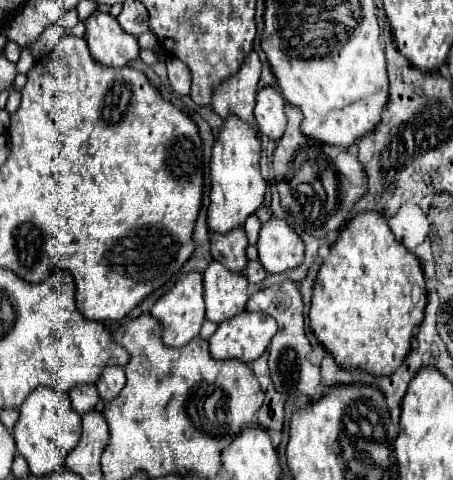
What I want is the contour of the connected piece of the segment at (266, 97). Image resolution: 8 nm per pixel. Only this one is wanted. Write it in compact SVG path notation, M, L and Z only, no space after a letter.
M266 86L258 92L254 116L256 116L256 126L262 136L266 136L270 140L282 138L282 134L286 130L284 106L286 106L286 100L282 98L280 92L276 92L276 88Z

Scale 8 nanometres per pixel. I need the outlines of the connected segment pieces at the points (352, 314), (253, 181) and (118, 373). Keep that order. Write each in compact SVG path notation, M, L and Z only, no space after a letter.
M362 212L346 224L320 266L308 314L310 328L340 368L390 376L410 352L414 326L424 318L424 286L418 258L394 238L386 218Z
M228 116L212 148L212 162L210 162L212 190L208 208L208 228L212 232L228 234L234 228L244 226L246 218L256 214L256 210L264 204L268 182L260 174L258 162L260 162L260 140L254 134L254 128L238 120L236 116Z
M110 366L110 370L104 370L102 372L102 378L98 380L98 392L100 392L100 398L108 404L112 402L114 398L118 398L118 394L122 392L126 384L126 376L124 376L124 370L120 366Z

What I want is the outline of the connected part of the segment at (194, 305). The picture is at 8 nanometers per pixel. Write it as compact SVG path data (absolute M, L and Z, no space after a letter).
M188 272L184 274L158 302L152 306L150 316L156 318L162 326L162 342L170 348L180 348L198 336L204 322L204 296L202 296L202 274Z

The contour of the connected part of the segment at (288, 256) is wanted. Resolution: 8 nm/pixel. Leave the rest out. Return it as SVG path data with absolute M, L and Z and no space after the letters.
M270 218L270 222L262 226L256 246L260 264L268 274L298 268L304 260L304 242L284 220L278 218Z

